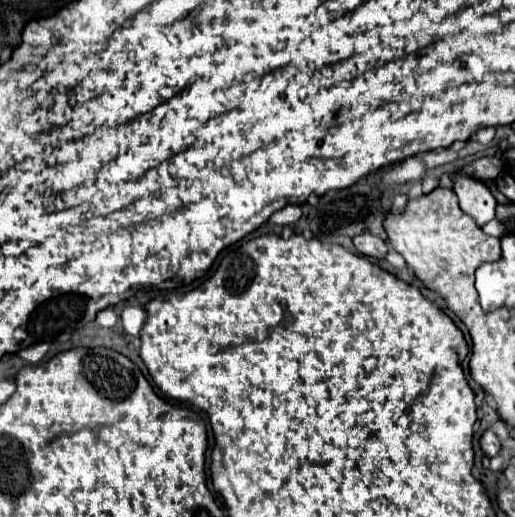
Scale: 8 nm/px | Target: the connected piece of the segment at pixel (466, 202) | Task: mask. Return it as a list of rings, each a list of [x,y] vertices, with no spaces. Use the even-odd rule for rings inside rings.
[[[456,174],[454,192],[458,196],[462,212],[472,216],[480,228],[496,218],[496,198],[484,182]]]

